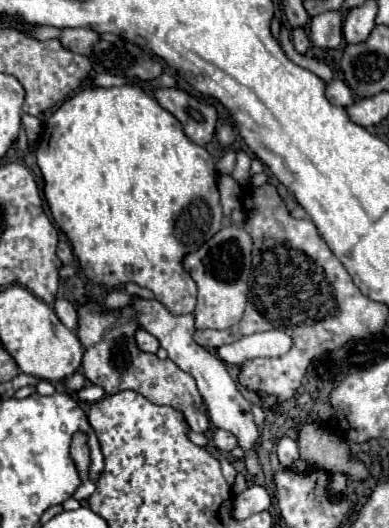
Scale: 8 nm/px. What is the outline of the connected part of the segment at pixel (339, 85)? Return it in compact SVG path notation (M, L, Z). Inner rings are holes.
M333 80L327 84L327 96L329 96L329 102L335 104L335 106L343 106L343 108L349 108L355 98L353 98L353 92L349 90L349 86L343 82L343 80Z

